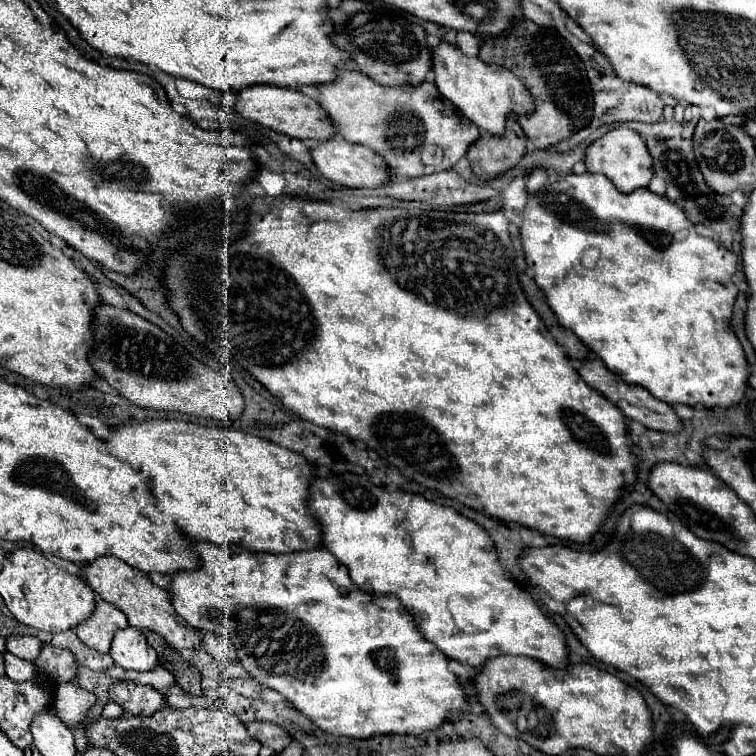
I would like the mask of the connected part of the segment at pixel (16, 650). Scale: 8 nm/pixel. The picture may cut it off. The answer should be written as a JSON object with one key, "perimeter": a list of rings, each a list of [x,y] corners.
{"perimeter":[[[8,636],[6,648],[22,660],[36,660],[42,650],[42,642],[36,636]]]}

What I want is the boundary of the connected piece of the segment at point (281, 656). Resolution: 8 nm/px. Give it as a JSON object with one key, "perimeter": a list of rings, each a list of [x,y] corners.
{"perimeter":[[[194,542],[194,552],[200,558],[200,568],[192,572],[178,572],[172,576],[172,604],[174,610],[194,628],[202,632],[216,632],[228,636],[236,650],[240,664],[248,670],[252,678],[256,678],[260,684],[284,694],[290,704],[308,716],[318,728],[322,728],[328,734],[334,736],[352,736],[352,738],[372,738],[376,734],[412,734],[420,736],[424,732],[438,730],[444,722],[448,722],[454,714],[462,714],[468,710],[468,696],[464,686],[460,684],[458,676],[448,668],[448,658],[432,644],[428,642],[416,628],[414,618],[406,612],[406,608],[400,604],[400,598],[396,596],[372,596],[358,586],[352,584],[348,572],[344,566],[340,566],[338,560],[332,558],[328,550],[308,550],[308,552],[294,552],[294,554],[264,554],[264,552],[232,552],[226,546],[210,544],[210,542]]]}

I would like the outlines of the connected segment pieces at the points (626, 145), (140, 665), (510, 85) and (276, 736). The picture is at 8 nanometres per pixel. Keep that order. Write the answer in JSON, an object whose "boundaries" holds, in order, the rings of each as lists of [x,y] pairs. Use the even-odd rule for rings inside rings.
{"boundaries":[[[[614,128],[610,132],[606,132],[600,140],[596,140],[592,146],[588,146],[586,150],[586,166],[588,172],[598,172],[604,174],[606,178],[610,178],[614,182],[614,186],[622,192],[630,192],[636,188],[646,188],[650,184],[650,180],[654,178],[654,168],[652,168],[654,160],[650,158],[650,152],[646,150],[646,144],[642,140],[642,136],[630,128]]],[[[132,626],[114,634],[110,656],[118,666],[128,670],[152,670],[158,664],[156,650],[148,646],[142,630]]],[[[440,42],[438,48],[432,50],[432,60],[434,60],[434,74],[436,74],[436,86],[440,90],[440,94],[444,98],[448,98],[450,102],[454,102],[454,106],[458,106],[466,118],[470,118],[478,128],[486,130],[492,136],[502,136],[506,130],[506,118],[508,116],[528,116],[534,112],[534,98],[528,92],[528,88],[506,68],[496,66],[496,64],[486,64],[480,58],[472,58],[462,54],[456,46]]],[[[250,722],[246,728],[254,740],[258,740],[262,746],[272,748],[274,752],[282,752],[292,742],[292,738],[272,722]]]]}

